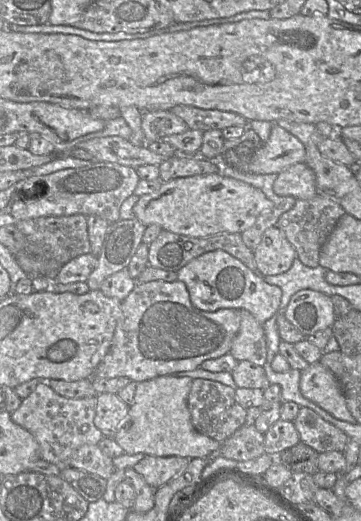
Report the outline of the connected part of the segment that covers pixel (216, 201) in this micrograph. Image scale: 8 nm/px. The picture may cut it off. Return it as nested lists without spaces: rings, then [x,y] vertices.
[[[212,173],[175,178],[163,182],[154,193],[139,197],[134,205],[133,213],[134,217],[144,226],[157,224],[162,230],[183,236],[202,238],[219,233],[241,234],[255,223],[262,212],[271,211],[274,207],[274,203],[259,188],[222,173]]]

